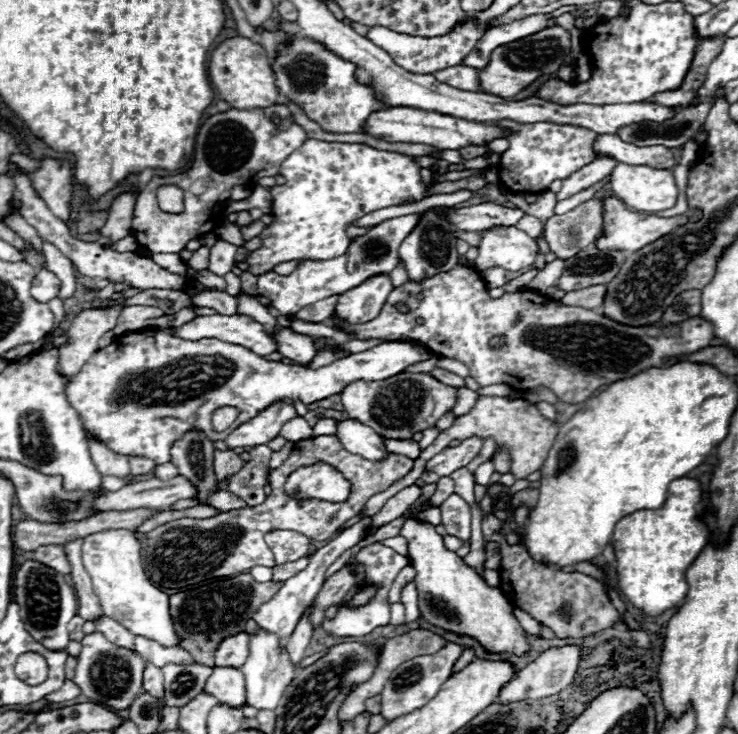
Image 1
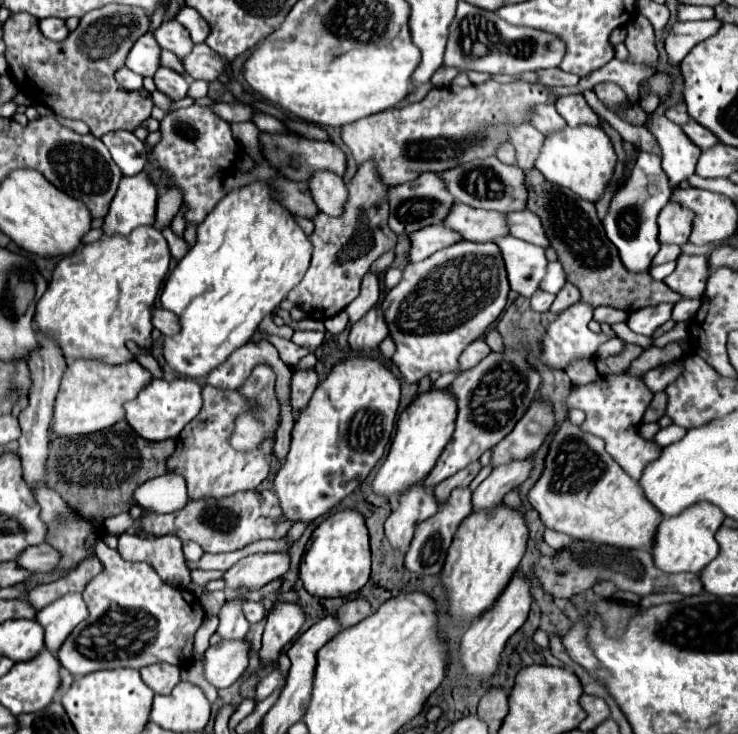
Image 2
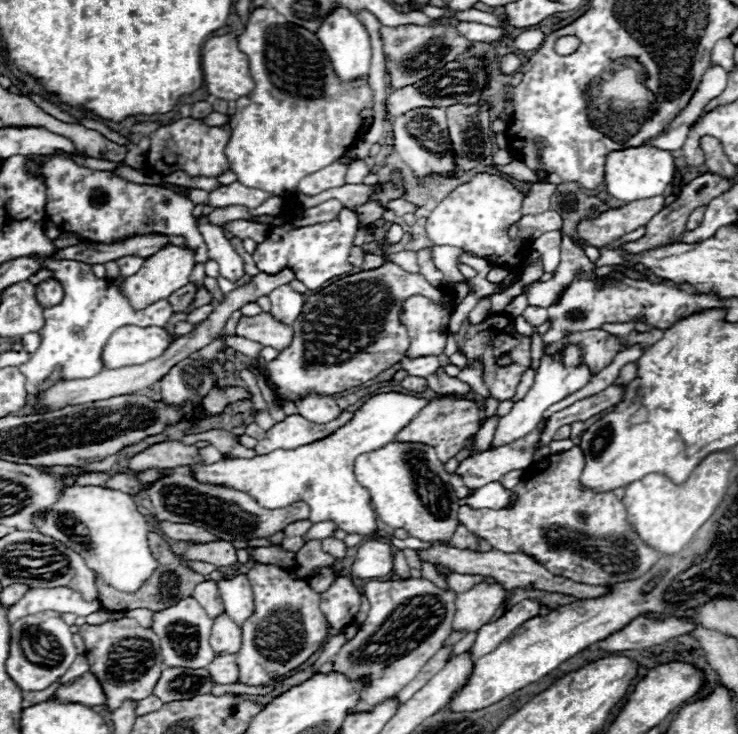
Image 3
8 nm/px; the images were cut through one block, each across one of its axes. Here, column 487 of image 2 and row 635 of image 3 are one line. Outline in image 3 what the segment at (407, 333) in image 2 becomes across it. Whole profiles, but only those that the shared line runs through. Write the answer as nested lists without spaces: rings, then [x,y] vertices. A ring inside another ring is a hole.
[[[256,564],[248,572],[248,580],[252,582],[252,590],[254,590],[254,614],[246,618],[242,624],[242,648],[236,654],[238,672],[240,672],[238,682],[248,686],[266,686],[270,680],[298,668],[314,652],[318,652],[322,644],[330,638],[332,626],[320,612],[320,594],[310,588],[308,580],[294,580],[290,570],[284,570],[274,564]]]

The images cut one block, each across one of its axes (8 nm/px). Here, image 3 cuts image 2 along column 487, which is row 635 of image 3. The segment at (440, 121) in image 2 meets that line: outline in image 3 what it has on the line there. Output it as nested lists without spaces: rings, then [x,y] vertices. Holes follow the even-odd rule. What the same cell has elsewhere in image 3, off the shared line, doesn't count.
[[[132,618],[108,620],[100,626],[84,624],[78,628],[86,644],[86,658],[90,662],[90,672],[98,676],[106,692],[106,706],[114,712],[124,700],[142,700],[152,694],[162,670],[164,660],[160,652],[160,638],[150,630],[142,628]]]

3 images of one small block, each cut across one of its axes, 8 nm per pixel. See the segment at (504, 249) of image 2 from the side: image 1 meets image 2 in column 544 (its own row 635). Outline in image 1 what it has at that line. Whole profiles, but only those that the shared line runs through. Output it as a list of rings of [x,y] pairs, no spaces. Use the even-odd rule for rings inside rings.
[[[260,630],[256,636],[250,636],[250,654],[246,666],[242,668],[242,674],[246,678],[246,704],[254,706],[256,710],[274,710],[286,686],[296,676],[288,652],[278,646],[274,634],[268,634],[264,630]]]

